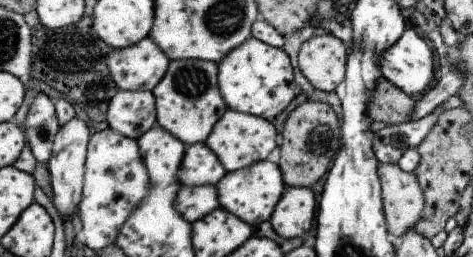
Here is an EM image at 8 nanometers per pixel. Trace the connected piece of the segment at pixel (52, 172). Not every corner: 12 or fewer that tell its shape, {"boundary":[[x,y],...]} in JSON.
{"boundary":[[76,117],[55,133],[45,165],[57,214],[80,200],[89,137]]}

